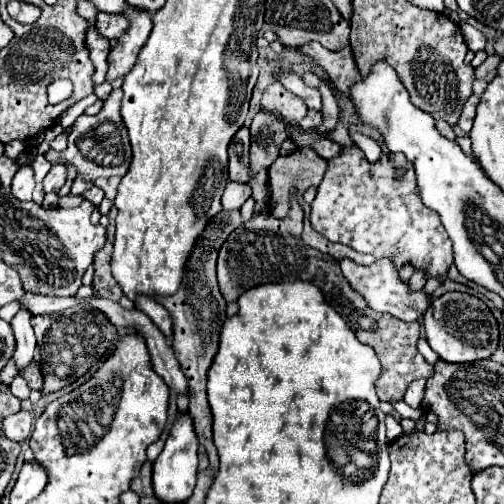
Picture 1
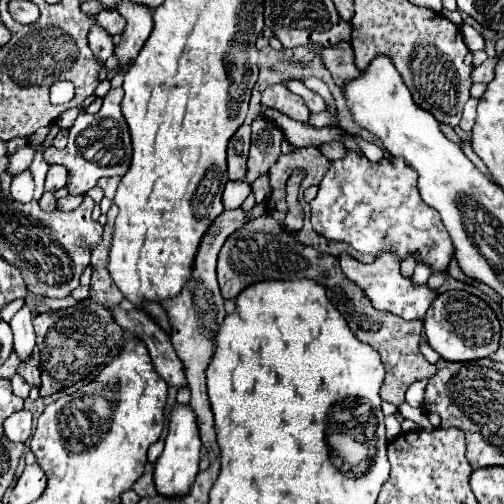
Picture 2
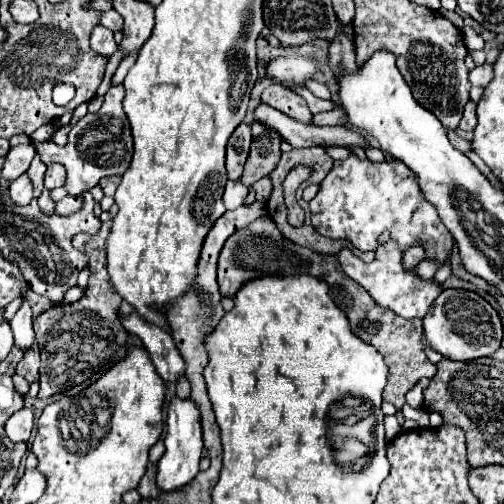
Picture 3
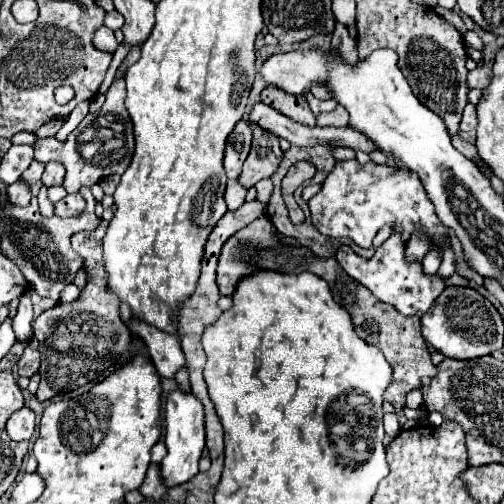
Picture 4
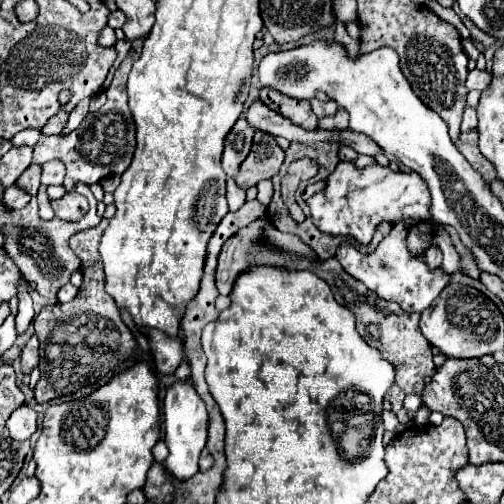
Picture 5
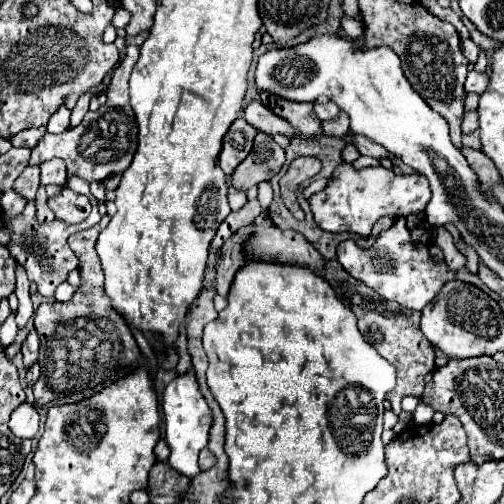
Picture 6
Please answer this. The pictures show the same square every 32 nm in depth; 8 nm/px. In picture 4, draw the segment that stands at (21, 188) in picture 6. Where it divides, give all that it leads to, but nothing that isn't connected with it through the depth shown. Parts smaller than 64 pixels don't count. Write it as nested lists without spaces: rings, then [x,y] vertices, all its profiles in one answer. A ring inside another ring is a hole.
[[[34,160],[32,164],[30,164],[30,168],[24,172],[24,180],[30,184],[30,188],[32,188],[32,194],[36,196],[38,194],[38,190],[42,188],[42,172],[44,172],[44,164],[40,164],[38,160]]]

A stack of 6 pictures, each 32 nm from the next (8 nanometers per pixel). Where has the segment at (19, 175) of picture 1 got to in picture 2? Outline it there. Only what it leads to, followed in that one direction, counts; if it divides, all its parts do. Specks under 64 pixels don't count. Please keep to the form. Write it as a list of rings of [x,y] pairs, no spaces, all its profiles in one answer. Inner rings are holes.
[[[30,170],[20,172],[20,176],[14,176],[12,180],[12,196],[18,202],[30,202],[32,200],[32,190],[34,190],[34,180]]]

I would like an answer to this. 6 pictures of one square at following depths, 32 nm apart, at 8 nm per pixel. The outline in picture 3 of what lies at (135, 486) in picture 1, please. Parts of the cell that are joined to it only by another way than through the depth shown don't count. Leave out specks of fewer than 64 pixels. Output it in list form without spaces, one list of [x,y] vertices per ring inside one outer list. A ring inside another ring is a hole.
[[[148,464],[146,474],[142,476],[140,484],[136,486],[136,492],[138,492],[142,498],[156,498],[156,496],[160,494],[160,488],[156,486],[156,466],[154,466],[154,464]]]

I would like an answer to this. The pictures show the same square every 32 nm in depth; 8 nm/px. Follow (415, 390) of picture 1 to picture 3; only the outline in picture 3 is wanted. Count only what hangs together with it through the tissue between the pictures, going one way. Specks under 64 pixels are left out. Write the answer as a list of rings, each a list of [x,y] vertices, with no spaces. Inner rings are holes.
[[[423,378],[413,388],[411,388],[406,394],[406,402],[413,408],[420,408],[423,406],[423,391],[428,386],[430,380]]]

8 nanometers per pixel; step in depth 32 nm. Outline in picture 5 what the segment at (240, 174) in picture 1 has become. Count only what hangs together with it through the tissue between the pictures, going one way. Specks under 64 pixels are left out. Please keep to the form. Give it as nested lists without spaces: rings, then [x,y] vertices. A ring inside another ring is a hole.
[[[240,118],[232,132],[226,136],[226,146],[224,146],[224,154],[222,154],[222,168],[228,174],[228,178],[234,178],[242,160],[248,156],[250,146],[252,146],[252,136],[254,136],[254,128]]]

